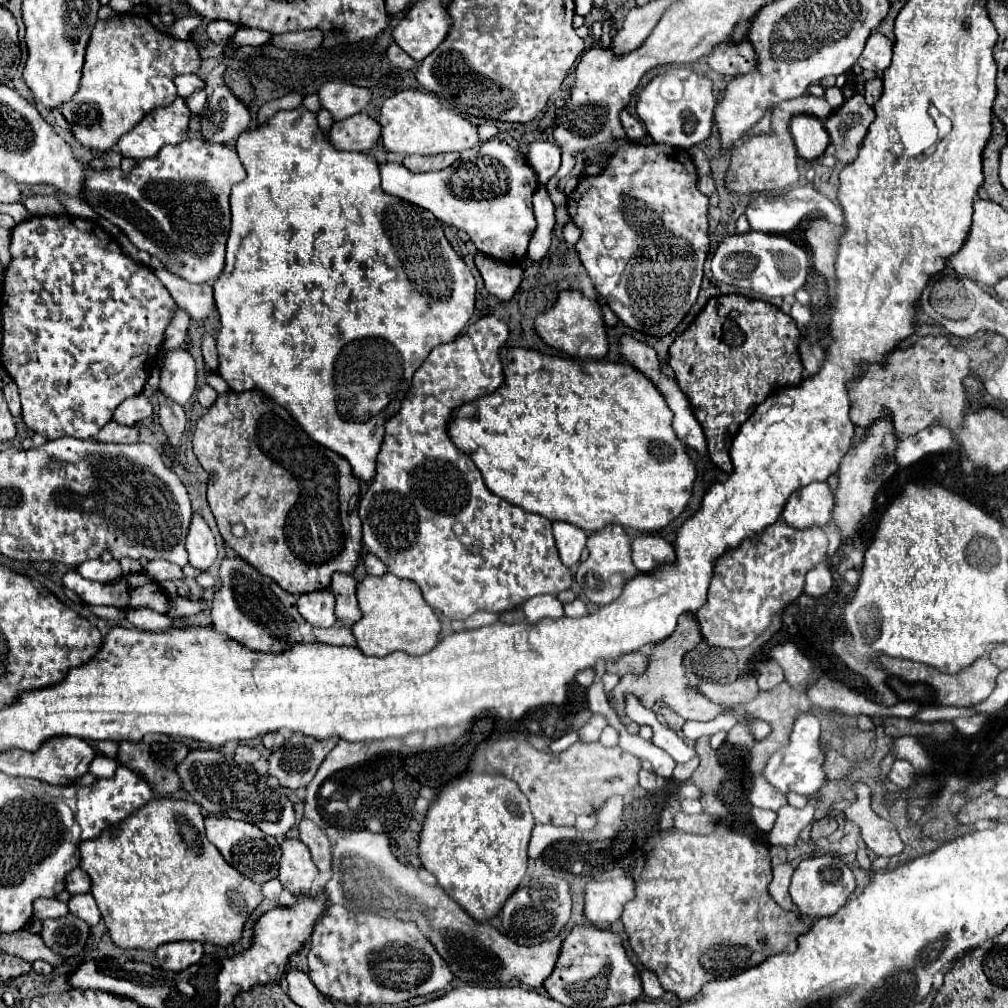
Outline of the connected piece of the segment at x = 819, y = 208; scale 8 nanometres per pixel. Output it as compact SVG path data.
M806 185L806 187L796 187L792 191L786 191L782 195L762 195L762 197L756 197L750 201L750 205L746 207L744 211L748 223L750 223L750 229L752 231L762 231L762 233L786 233L786 231L792 231L794 227L798 227L798 223L806 217L826 217L830 223L834 225L842 225L844 223L844 215L842 215L842 209L832 203L830 199L818 195L814 191L812 185Z

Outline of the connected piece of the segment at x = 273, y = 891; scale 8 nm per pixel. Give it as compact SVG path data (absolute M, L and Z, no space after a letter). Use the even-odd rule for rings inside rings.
M272 879L272 881L264 883L264 885L262 885L262 893L264 893L266 899L276 901L276 899L280 897L280 893L282 893L282 885L280 885L280 881L278 881L278 879Z

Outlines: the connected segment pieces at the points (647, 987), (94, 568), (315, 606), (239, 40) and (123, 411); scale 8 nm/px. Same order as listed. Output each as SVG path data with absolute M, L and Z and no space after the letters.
M640 971L640 981L642 981L642 991L646 997L652 997L652 999L660 999L664 995L664 989L658 981L658 977L652 973L652 971Z
M100 559L86 561L86 563L78 565L78 573L84 579L98 581L98 583L114 583L118 577L122 577L122 569L120 569L120 563L116 559L112 559L108 563L104 563Z
M314 591L298 597L298 613L314 627L332 627L334 617L334 595L330 591Z
M239 27L234 36L234 46L231 50L225 52L225 57L232 59L236 57L236 53L239 47L244 45L262 46L270 42L272 34L267 31L249 28Z
M140 393L130 399L126 399L116 411L114 411L114 421L122 425L136 425L142 419L152 417L152 403Z

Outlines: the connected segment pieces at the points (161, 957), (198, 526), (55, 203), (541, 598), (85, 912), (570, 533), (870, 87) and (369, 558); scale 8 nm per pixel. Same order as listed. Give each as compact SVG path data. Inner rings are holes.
M166 943L156 949L158 965L166 971L182 971L202 959L202 943Z
M194 515L192 519L190 533L186 539L186 551L188 551L190 565L196 567L198 571L208 571L218 557L214 535L200 515Z
M34 195L34 197L26 197L24 205L30 213L36 215L64 215L68 213L62 205L60 199L56 197L42 197L42 195Z
M538 595L534 599L528 599L524 605L522 605L522 611L526 615L526 619L530 623L536 623L540 621L542 617L552 617L552 619L558 619L564 615L564 609L562 609L562 603L556 599L556 595Z
M90 893L84 895L72 895L72 899L68 901L68 909L72 915L84 919L90 927L94 927L100 921L100 911L96 907L96 901Z
M552 523L556 549L566 567L574 567L580 561L580 553L586 547L586 533L570 523Z
M874 77L874 79L866 81L866 93L864 95L866 95L866 103L872 107L882 95L882 79Z
M368 553L364 557L364 565L366 565L368 575L384 575L384 573L388 573L388 567L376 555L372 555L372 553Z

